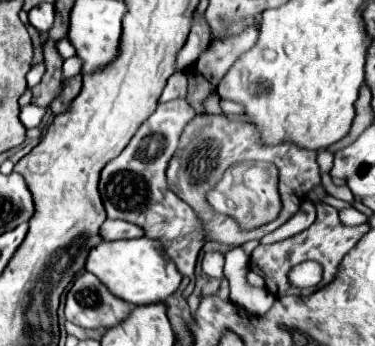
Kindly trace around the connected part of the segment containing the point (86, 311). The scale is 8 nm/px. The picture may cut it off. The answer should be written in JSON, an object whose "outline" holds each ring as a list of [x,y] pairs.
{"outline":[[[82,273],[66,297],[66,319],[84,329],[112,329],[120,325],[136,305],[116,297],[92,273]]]}

